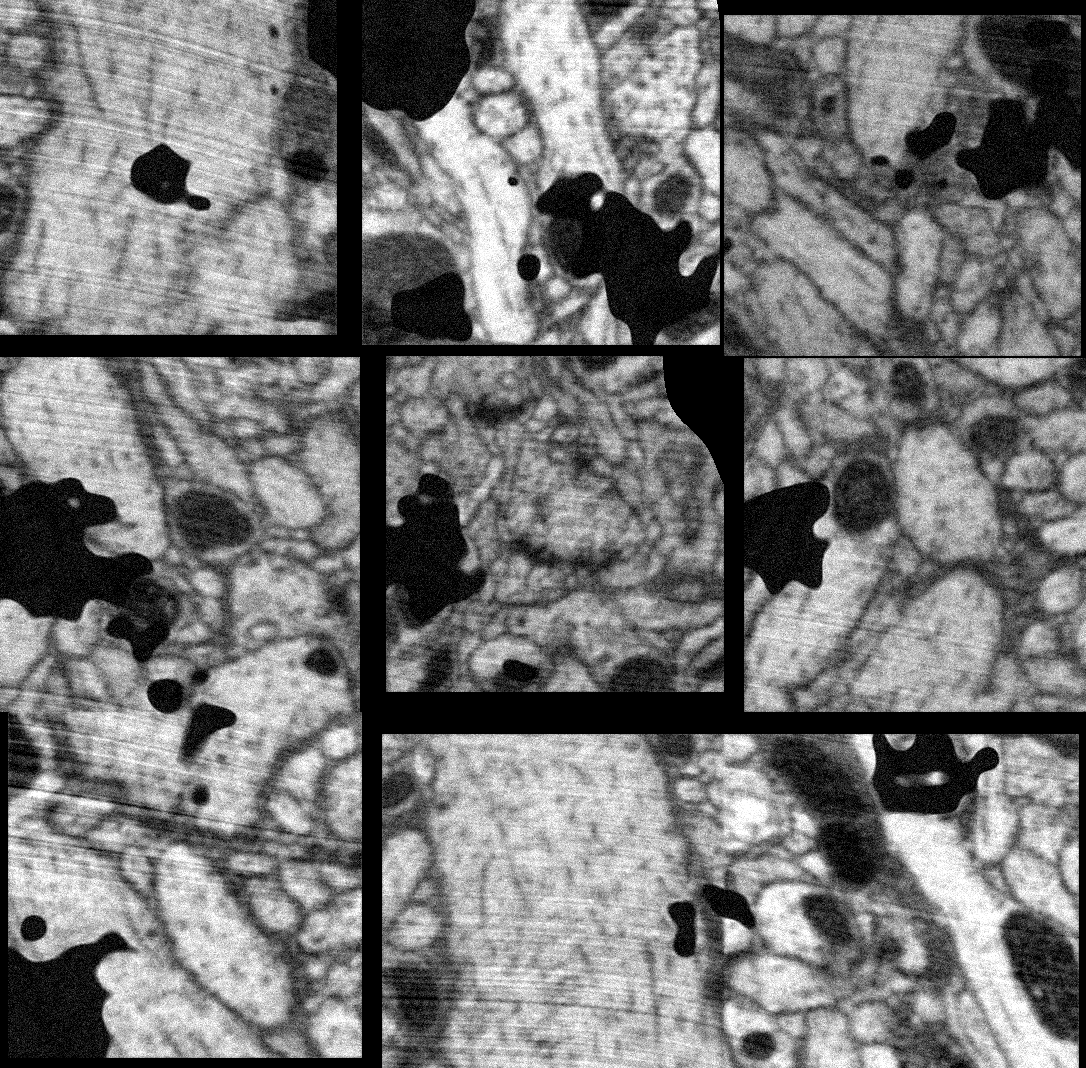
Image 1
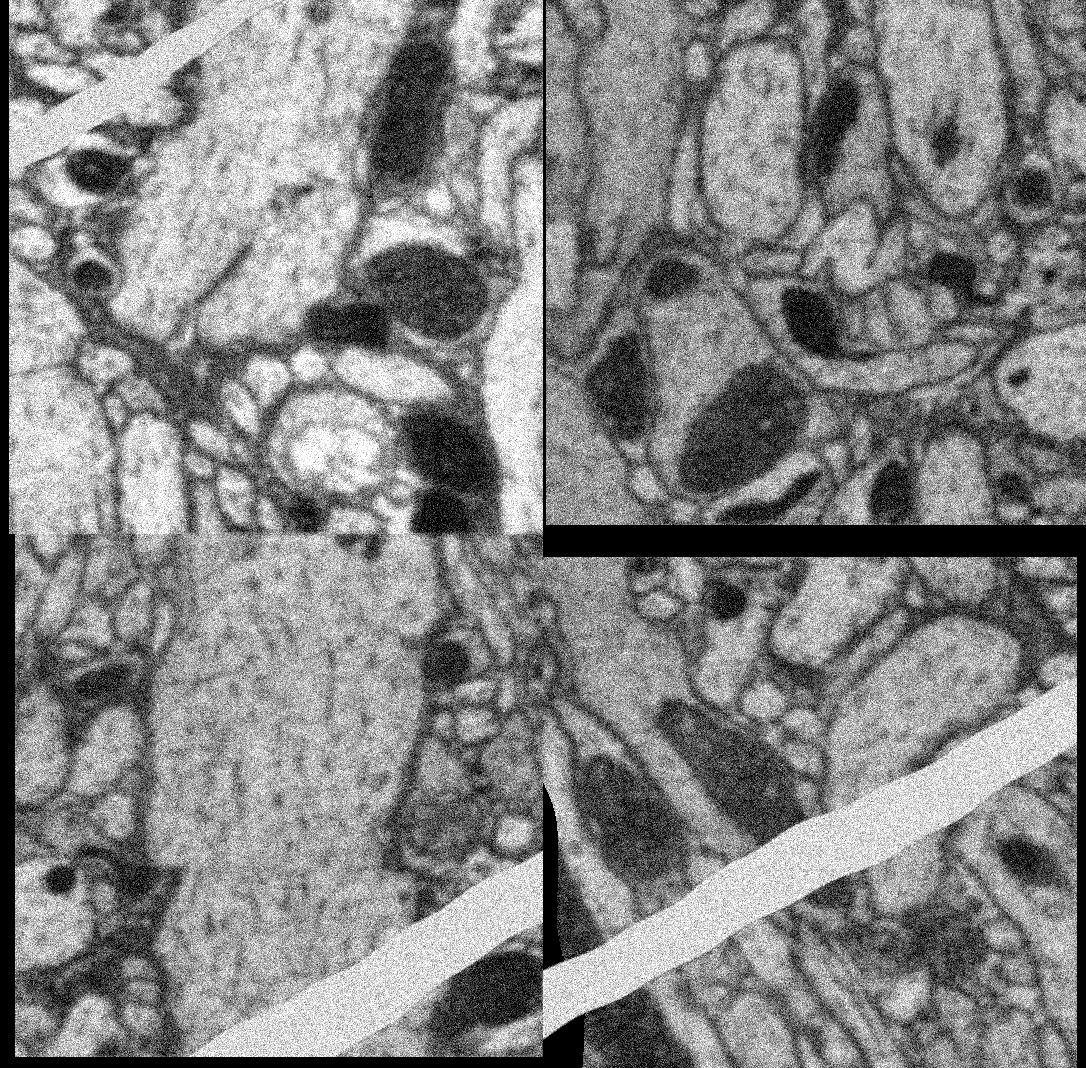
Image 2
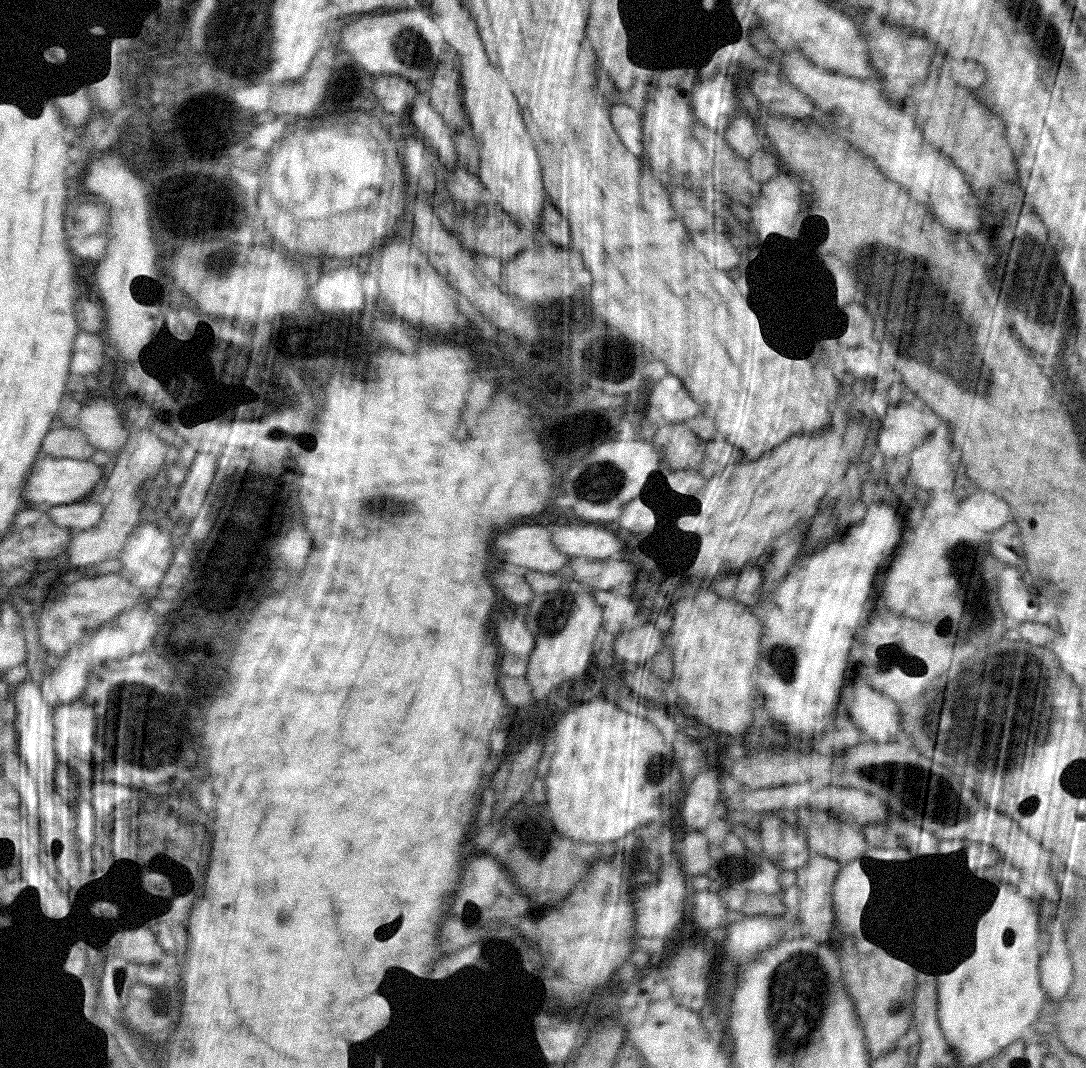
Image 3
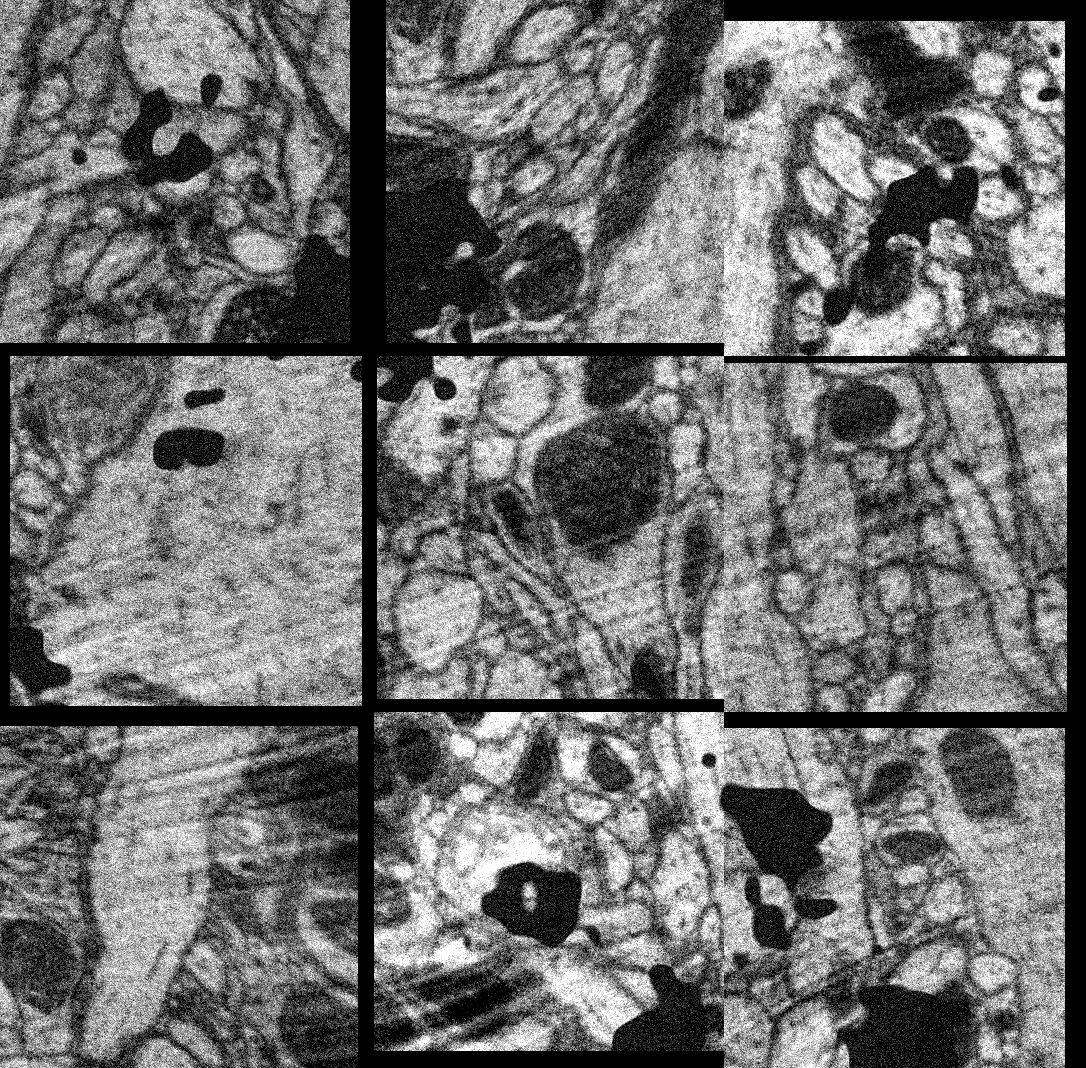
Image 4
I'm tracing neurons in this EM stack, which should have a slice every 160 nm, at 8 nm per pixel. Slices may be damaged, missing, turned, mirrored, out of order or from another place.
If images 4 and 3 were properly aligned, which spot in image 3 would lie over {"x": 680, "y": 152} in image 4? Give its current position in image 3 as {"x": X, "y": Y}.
{"x": 280, "y": 619}

